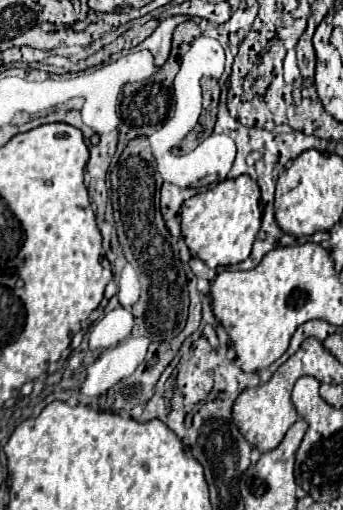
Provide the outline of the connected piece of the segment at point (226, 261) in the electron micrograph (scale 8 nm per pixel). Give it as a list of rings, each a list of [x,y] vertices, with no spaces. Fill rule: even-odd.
[[[249,176],[219,182],[215,188],[197,194],[181,206],[181,232],[189,252],[201,258],[209,268],[239,264],[249,258],[253,240],[261,226],[261,194],[259,186]]]

